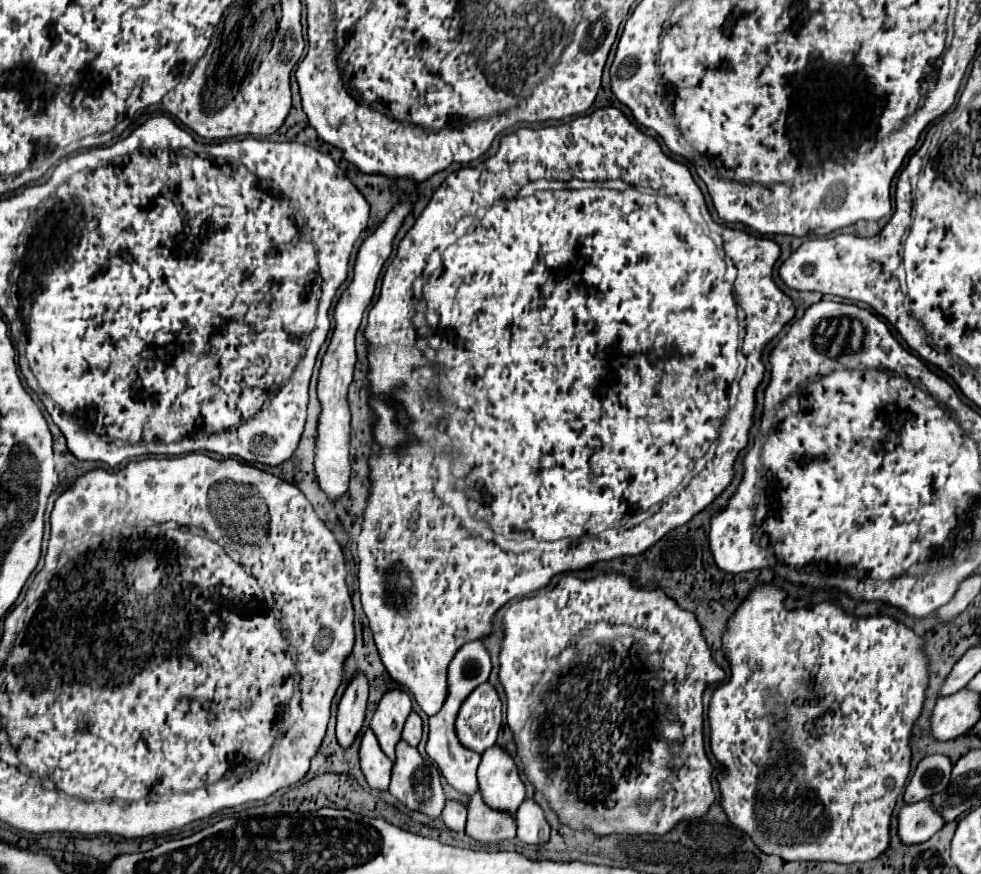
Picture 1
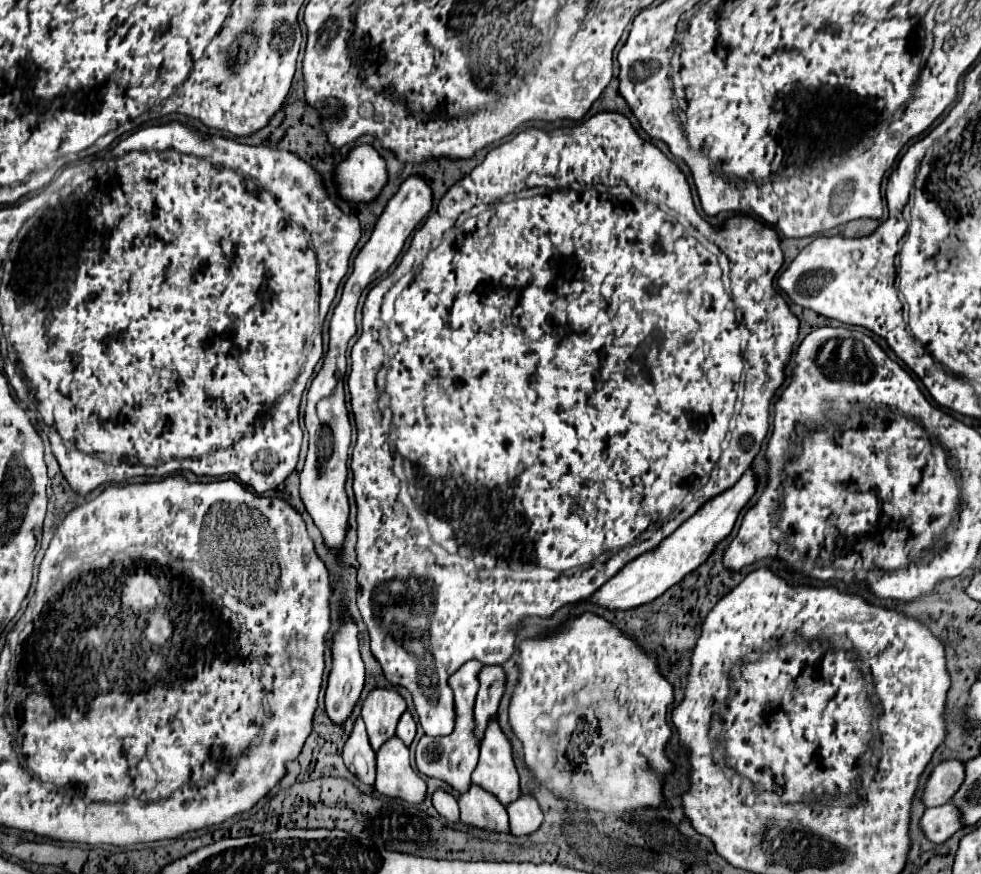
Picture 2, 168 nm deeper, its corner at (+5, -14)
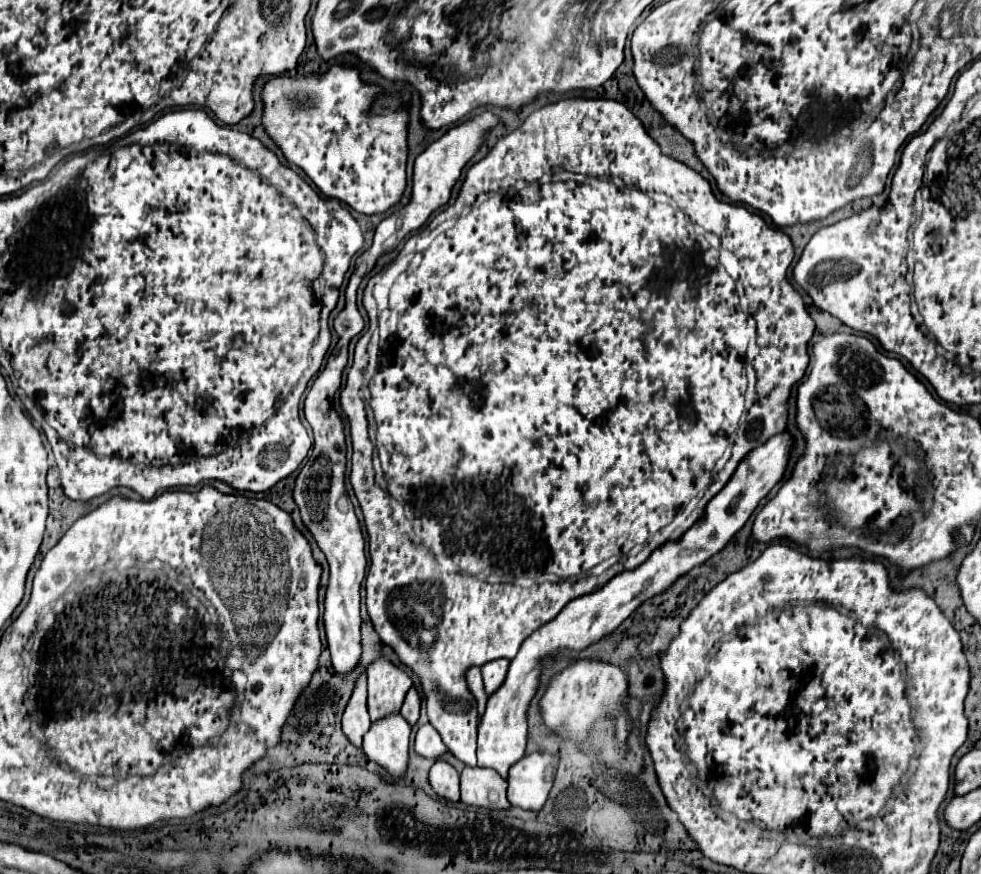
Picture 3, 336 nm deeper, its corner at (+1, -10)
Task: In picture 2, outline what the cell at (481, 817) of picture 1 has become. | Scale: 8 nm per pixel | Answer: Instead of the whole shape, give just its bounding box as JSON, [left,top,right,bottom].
[459,783,509,833]

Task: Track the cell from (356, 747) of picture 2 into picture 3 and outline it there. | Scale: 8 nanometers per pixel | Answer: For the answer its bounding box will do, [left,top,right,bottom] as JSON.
[343,675,371,747]

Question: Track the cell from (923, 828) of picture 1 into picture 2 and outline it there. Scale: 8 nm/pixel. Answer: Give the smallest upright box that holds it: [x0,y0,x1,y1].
[921,803,963,843]

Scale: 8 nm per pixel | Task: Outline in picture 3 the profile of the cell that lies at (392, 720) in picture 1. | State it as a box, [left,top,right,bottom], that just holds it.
[367,659,411,723]

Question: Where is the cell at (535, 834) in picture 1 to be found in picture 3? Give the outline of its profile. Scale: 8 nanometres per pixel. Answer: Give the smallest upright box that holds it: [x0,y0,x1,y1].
[507,753,557,811]

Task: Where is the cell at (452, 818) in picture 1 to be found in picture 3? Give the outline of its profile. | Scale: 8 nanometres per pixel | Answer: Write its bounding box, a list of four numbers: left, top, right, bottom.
[429,761,459,803]

